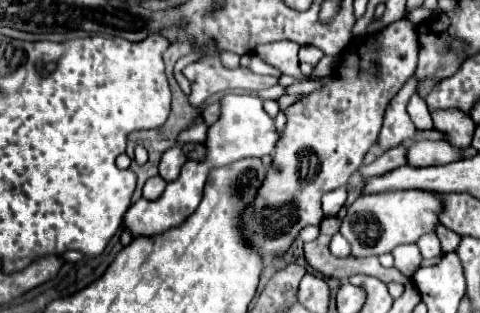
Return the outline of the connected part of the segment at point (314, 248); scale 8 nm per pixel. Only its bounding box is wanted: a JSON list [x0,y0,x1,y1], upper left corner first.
[304,218,406,284]

